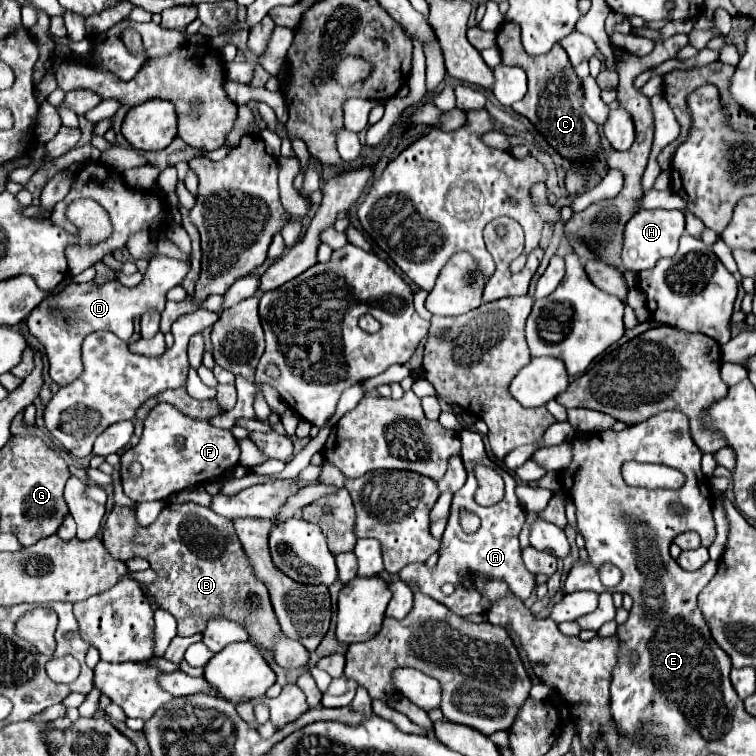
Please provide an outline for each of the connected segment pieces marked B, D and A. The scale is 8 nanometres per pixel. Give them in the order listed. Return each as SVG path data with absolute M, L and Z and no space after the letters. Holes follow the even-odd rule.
M186 502L164 506L156 522L150 524L150 528L144 528L136 524L134 508L114 506L104 524L104 546L116 560L130 560L134 556L146 558L158 574L158 580L150 586L150 596L162 610L170 612L176 620L194 620L194 624L190 624L194 632L202 632L202 624L206 622L208 614L226 616L230 620L242 622L254 644L272 650L272 640L278 632L278 620L268 598L268 588L252 572L252 564L248 564L248 556L234 532L232 520L224 520L224 516L218 516L206 506Z
M156 256L148 264L144 280L134 288L126 288L118 280L112 280L106 284L86 282L86 284L68 284L60 294L44 298L30 312L26 324L28 324L30 334L36 336L40 344L44 344L46 348L46 356L50 364L50 378L58 386L66 386L70 384L70 380L80 376L82 340L94 330L112 330L116 336L128 342L134 332L134 318L142 316L142 312L148 308L156 308L158 312L162 312L166 304L166 292L182 284L188 270L190 270L188 260Z
M464 428L460 432L460 442L462 442L462 462L464 462L464 468L468 470L468 480L466 484L454 494L454 500L452 500L452 508L450 508L450 518L448 518L448 524L446 524L446 532L442 536L442 548L440 548L440 560L436 564L434 570L428 570L426 564L408 564L406 568L400 570L400 578L404 582L410 582L410 580L416 580L420 584L420 590L428 596L432 596L434 600L438 600L440 604L448 606L454 614L458 616L468 616L468 614L488 614L488 608L492 608L492 600L486 598L476 586L474 586L474 576L484 576L488 580L502 580L508 584L508 588L512 590L514 596L518 596L520 600L526 600L530 596L530 592L534 590L536 586L536 574L532 574L530 570L526 570L524 562L522 562L522 548L520 548L520 542L518 542L518 534L522 530L522 524L526 520L526 512L522 510L520 502L518 502L518 496L516 496L516 480L500 466L496 466L486 450L484 450L484 442L482 442L482 436L476 432L476 430L468 430ZM478 464L484 464L484 466L490 466L494 468L506 482L506 496L502 502L498 502L496 506L490 506L490 508L484 508L484 506L478 506L476 500L474 500L474 494L478 490L478 480L474 476L474 468ZM466 508L468 512L476 514L482 524L476 532L468 534L462 530L460 526L460 510ZM462 572L466 572L472 580L472 588L464 588L464 582L462 582ZM450 582L456 586L454 594L446 596L442 594L442 586Z

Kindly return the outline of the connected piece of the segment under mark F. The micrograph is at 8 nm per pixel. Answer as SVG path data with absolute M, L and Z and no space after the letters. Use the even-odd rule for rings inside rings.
M158 404L144 422L140 442L122 454L122 488L124 494L134 502L166 500L188 486L222 478L228 468L238 462L238 458L240 448L230 430L216 428L208 420L192 420L178 408L172 408L172 404ZM176 436L186 438L182 448L176 446ZM132 462L142 466L142 474L136 478L130 476Z

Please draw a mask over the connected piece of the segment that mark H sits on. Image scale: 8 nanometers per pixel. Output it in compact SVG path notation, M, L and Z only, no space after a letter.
M640 210L624 228L622 264L628 270L642 272L654 268L660 258L672 258L678 250L678 240L684 234L684 212L682 210Z

